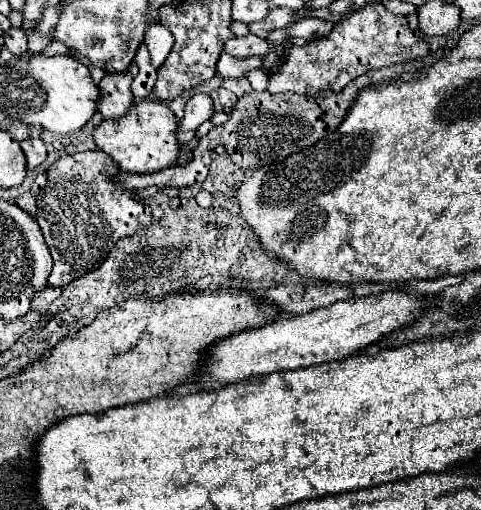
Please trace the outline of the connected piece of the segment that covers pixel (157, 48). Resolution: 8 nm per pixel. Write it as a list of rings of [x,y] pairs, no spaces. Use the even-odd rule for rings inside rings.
[[[155,21],[155,23],[151,23],[151,25],[147,27],[147,31],[145,31],[145,41],[143,41],[143,43],[147,45],[147,49],[149,49],[149,53],[151,53],[153,67],[157,69],[157,67],[163,65],[163,61],[167,59],[167,53],[169,53],[171,47],[173,47],[173,35],[171,35],[171,31],[169,31],[163,23]]]

